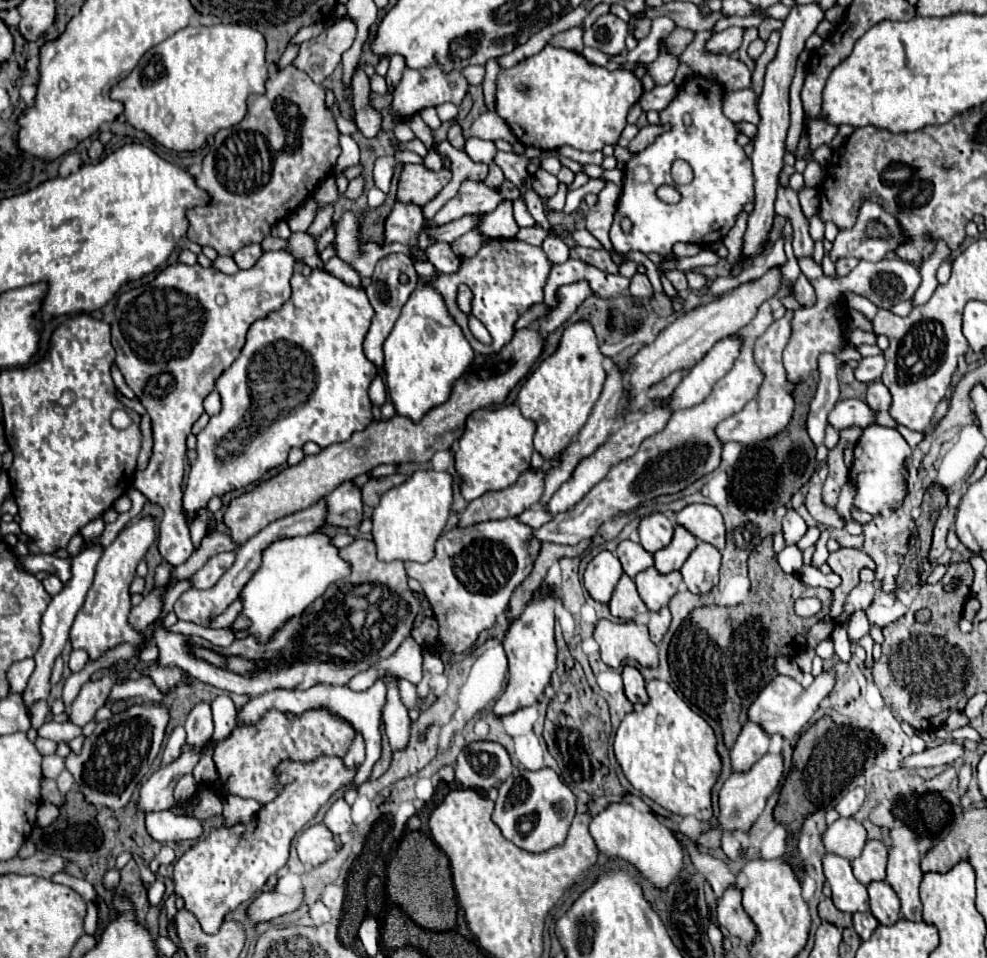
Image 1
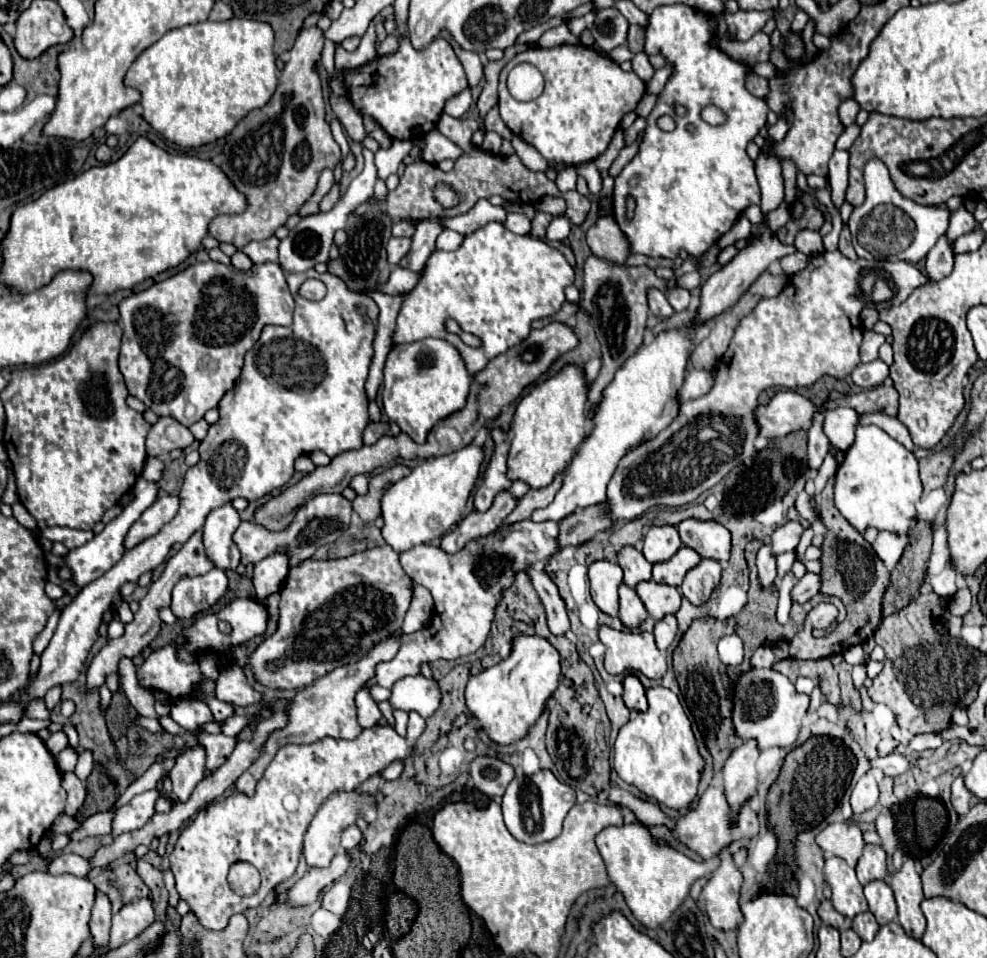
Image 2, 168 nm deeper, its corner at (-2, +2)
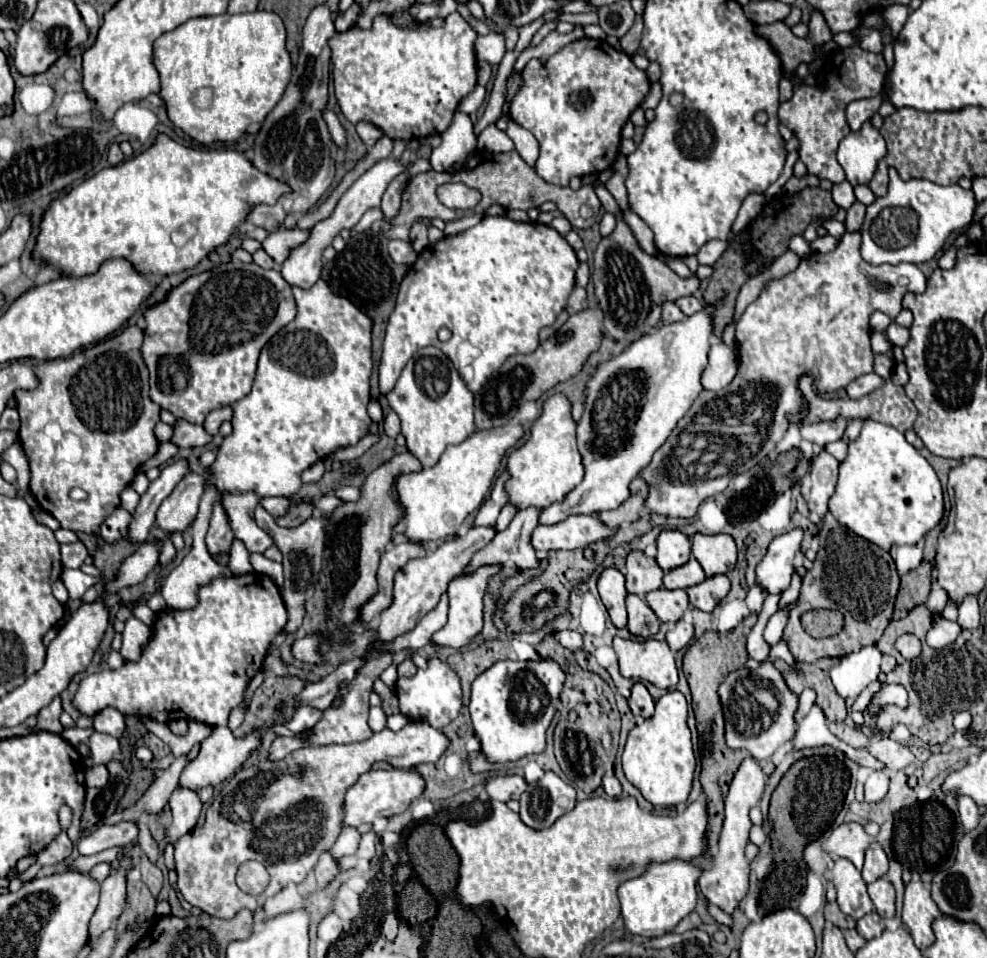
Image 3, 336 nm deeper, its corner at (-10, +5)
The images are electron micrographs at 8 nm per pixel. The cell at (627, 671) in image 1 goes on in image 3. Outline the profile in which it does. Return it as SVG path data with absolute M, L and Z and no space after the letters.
M635 682L631 688L631 698L629 698L629 708L635 716L643 716L649 718L655 712L655 700L651 698L649 690L645 688L645 684Z

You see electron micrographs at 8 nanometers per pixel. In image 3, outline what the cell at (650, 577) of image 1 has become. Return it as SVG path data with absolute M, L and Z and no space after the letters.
M659 588L659 590L651 590L645 596L645 600L661 622L677 622L689 608L689 598L685 590Z

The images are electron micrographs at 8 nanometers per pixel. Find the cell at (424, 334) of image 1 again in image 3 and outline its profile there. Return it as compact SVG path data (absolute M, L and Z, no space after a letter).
M421 348L405 364L395 388L387 394L389 406L401 418L407 448L425 468L433 466L449 444L459 444L475 432L473 394L441 348Z

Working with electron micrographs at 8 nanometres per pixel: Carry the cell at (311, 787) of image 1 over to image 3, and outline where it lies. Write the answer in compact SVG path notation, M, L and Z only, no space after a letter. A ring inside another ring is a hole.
M409 722L399 732L385 728L381 732L375 732L371 738L367 738L363 742L331 744L331 746L319 746L319 748L301 748L301 750L287 754L279 762L265 760L265 762L259 762L257 766L249 766L249 768L239 770L229 780L229 784L213 798L211 806L205 812L205 824L199 828L193 828L189 834L179 838L179 842L175 844L175 870L179 874L181 894L185 896L185 900L191 906L201 908L203 912L207 912L215 918L231 918L243 908L247 908L251 912L257 910L259 906L263 906L263 902L269 896L275 896L289 882L295 882L295 884L303 882L305 876L309 874L309 870L317 864L319 854L323 850L329 850L335 844L335 840L341 832L341 820L343 820L341 804L343 804L345 790L351 784L355 784L363 772L369 772L371 766L381 760L389 762L395 768L413 768L423 762L437 762L447 746L449 746L449 740L443 732L431 728L429 724L423 724L423 722ZM267 826L271 826L271 828L267 828ZM279 838L285 840L285 844L281 844L281 848L285 846L285 856L277 856L279 854L279 850L277 850ZM253 842L261 842L261 844L253 844ZM261 846L267 846L271 854L265 854L261 850ZM245 860L263 862L271 874L269 888L259 896L249 896L249 894L241 892L239 886L235 884L237 866Z

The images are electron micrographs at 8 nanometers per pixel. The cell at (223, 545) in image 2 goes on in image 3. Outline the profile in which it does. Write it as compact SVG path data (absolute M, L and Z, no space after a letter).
M253 492L223 496L223 508L227 512L227 518L231 520L231 530L235 532L235 538L241 540L251 554L263 554L269 546L273 546L271 536L255 524L253 510L257 504L259 496Z

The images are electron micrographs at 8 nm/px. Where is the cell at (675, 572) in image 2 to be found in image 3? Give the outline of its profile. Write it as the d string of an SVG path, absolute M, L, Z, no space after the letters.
M691 558L687 564L667 572L663 576L663 586L669 588L669 590L671 588L683 588L685 590L685 588L695 586L695 584L699 584L703 580L705 580L705 572L703 572L701 564L695 558Z

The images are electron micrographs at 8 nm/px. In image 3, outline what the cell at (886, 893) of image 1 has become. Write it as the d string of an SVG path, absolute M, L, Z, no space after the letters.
M881 876L879 880L871 882L869 886L869 896L875 904L875 910L883 918L893 918L895 916L895 888L889 882L887 876Z

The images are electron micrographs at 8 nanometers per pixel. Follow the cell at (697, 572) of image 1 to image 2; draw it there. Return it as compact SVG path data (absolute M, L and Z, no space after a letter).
M701 559L701 563L685 575L685 581L681 583L681 593L693 605L703 605L709 601L713 589L719 585L719 579L721 565L713 559Z

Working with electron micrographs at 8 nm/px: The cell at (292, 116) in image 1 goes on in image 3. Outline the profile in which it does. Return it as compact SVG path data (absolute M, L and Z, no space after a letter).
M317 6L309 14L303 26L303 46L299 52L297 66L293 68L291 80L279 104L267 114L261 124L259 134L255 136L253 146L245 152L245 156L259 168L263 174L291 186L291 194L281 196L273 206L255 206L245 222L265 228L267 232L277 232L283 226L287 214L309 212L317 200L331 186L335 176L335 156L337 146L331 140L327 124L323 120L323 112L327 110L327 80L329 80L329 38L335 34L329 8Z

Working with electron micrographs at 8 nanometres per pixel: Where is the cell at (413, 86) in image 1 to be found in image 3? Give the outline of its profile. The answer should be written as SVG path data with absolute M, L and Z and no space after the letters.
M449 14L445 18L445 24L441 28L431 28L427 26L425 22L421 24L421 28L397 28L389 22L389 16L377 16L373 20L373 28L371 30L359 30L357 26L353 26L351 30L343 32L343 34L335 34L331 40L329 40L329 48L331 48L331 64L333 64L333 86L335 86L335 96L337 96L337 102L341 106L341 112L347 120L351 120L353 124L359 122L359 120L367 120L375 126L381 128L381 132L393 140L413 140L413 138L425 138L425 136L431 136L433 132L435 134L441 134L449 128L451 120L453 120L453 114L455 114L455 108L459 104L459 100L469 94L475 84L477 84L477 66L475 66L475 50L473 50L473 42L475 42L475 32L473 28L459 16L459 14Z

